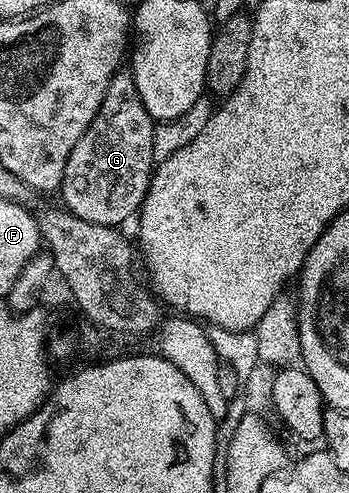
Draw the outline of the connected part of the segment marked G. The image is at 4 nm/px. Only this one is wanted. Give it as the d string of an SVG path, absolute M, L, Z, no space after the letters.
M120 69L105 89L105 101L97 117L85 129L81 141L73 145L65 173L58 189L63 195L62 206L79 219L91 223L119 227L143 205L152 174L157 166L154 155L154 129L156 120L151 118L141 93L133 81L130 70Z

